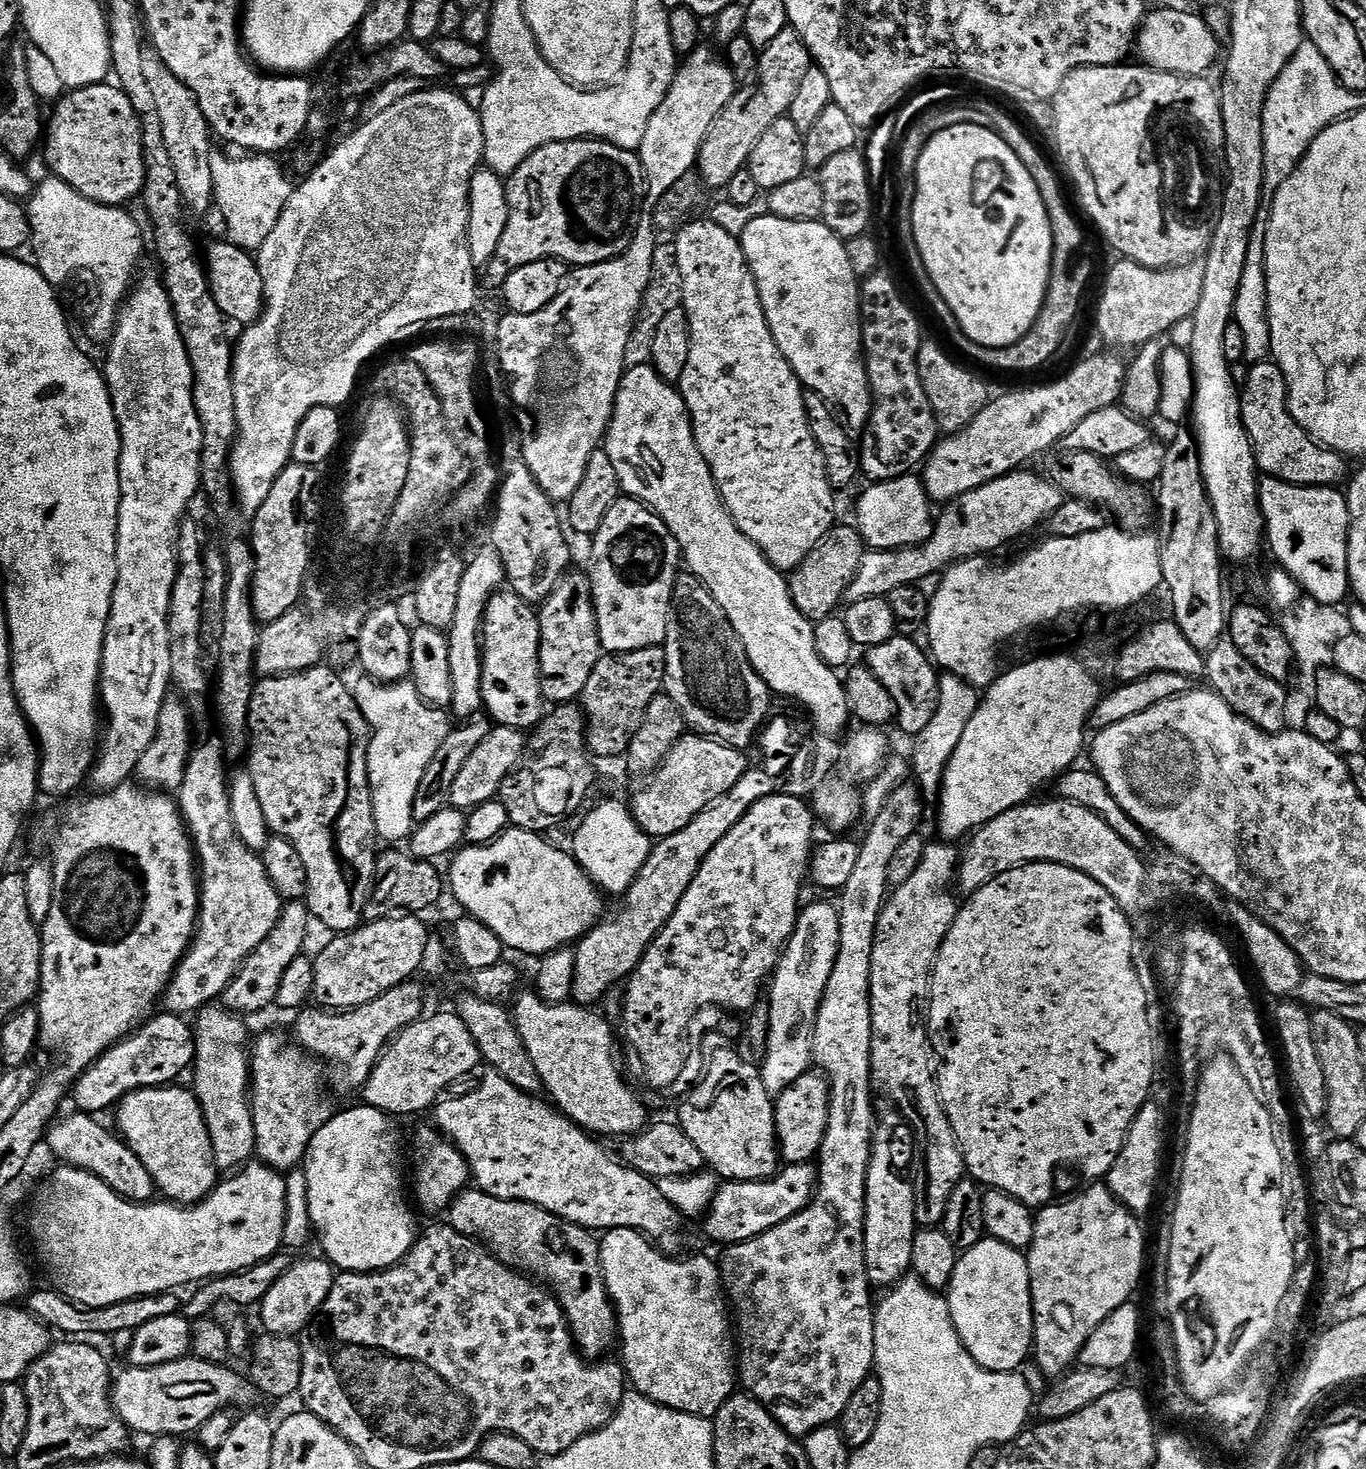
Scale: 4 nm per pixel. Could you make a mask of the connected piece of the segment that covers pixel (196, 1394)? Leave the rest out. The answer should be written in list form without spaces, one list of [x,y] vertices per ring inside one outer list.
[[[185,1358],[166,1362],[162,1366],[149,1368],[125,1367],[125,1372],[115,1377],[113,1399],[117,1412],[133,1433],[145,1432],[148,1438],[157,1436],[174,1436],[184,1438],[187,1432],[199,1433],[203,1424],[210,1422],[214,1414],[231,1409],[232,1403],[240,1396],[240,1376],[231,1372],[223,1364],[212,1364],[205,1359]]]

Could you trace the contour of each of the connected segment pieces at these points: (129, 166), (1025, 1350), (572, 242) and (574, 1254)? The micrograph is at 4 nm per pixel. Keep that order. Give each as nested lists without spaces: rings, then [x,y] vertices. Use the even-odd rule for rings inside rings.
[[[105,82],[96,85],[86,86],[85,88],[77,88],[67,93],[69,96],[65,98],[60,104],[60,113],[57,114],[53,120],[50,120],[50,127],[46,132],[46,144],[48,140],[48,164],[53,168],[55,179],[66,182],[74,190],[78,190],[78,194],[82,194],[86,198],[90,198],[99,204],[105,204],[111,208],[118,208],[121,206],[128,206],[132,199],[139,197],[144,190],[144,183],[146,182],[146,172],[148,170],[148,158],[144,153],[144,138],[146,135],[146,128],[140,125],[142,120],[141,113],[134,110],[132,99],[125,94],[123,88],[117,86],[112,82]]]
[[[985,1238],[972,1248],[963,1249],[956,1261],[952,1282],[946,1292],[952,1311],[952,1321],[966,1346],[966,1350],[987,1372],[1020,1372],[1023,1364],[1034,1352],[1036,1323],[1032,1309],[1032,1283],[1027,1255],[1019,1248],[1011,1248],[1002,1242]]]
[[[591,138],[542,146],[510,178],[510,226],[502,236],[500,251],[486,266],[488,280],[496,286],[503,285],[514,270],[539,260],[560,260],[580,268],[613,260],[631,246],[642,223],[640,207],[645,204],[646,177],[635,151]]]
[[[479,1190],[461,1192],[453,1200],[452,1207],[447,1209],[447,1216],[447,1223],[454,1230],[458,1230],[458,1234],[471,1240],[479,1240],[493,1256],[498,1257],[509,1268],[514,1268],[521,1274],[527,1274],[551,1289],[564,1307],[572,1330],[572,1339],[585,1357],[604,1356],[615,1344],[617,1347],[618,1317],[612,1298],[608,1295],[608,1282],[604,1279],[604,1271],[600,1265],[600,1240],[592,1237],[595,1235],[589,1229],[580,1224],[569,1224],[562,1217],[555,1216],[553,1212],[539,1208],[536,1204],[494,1198],[489,1192]]]

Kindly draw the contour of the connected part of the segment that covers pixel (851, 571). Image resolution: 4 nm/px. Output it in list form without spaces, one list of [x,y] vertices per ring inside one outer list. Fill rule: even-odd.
[[[833,527],[819,546],[787,577],[794,606],[807,620],[825,620],[837,615],[840,603],[845,603],[848,588],[862,566],[866,545],[855,527]]]

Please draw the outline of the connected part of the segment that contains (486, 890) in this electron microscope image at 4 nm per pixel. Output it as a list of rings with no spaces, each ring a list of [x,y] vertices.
[[[509,827],[497,840],[490,844],[464,846],[451,857],[452,869],[446,872],[450,892],[465,908],[473,920],[482,922],[498,934],[505,949],[525,952],[528,956],[543,958],[557,949],[577,943],[590,929],[600,923],[604,912],[604,900],[601,889],[576,863],[575,856],[555,848],[539,832],[528,832],[525,828]]]

